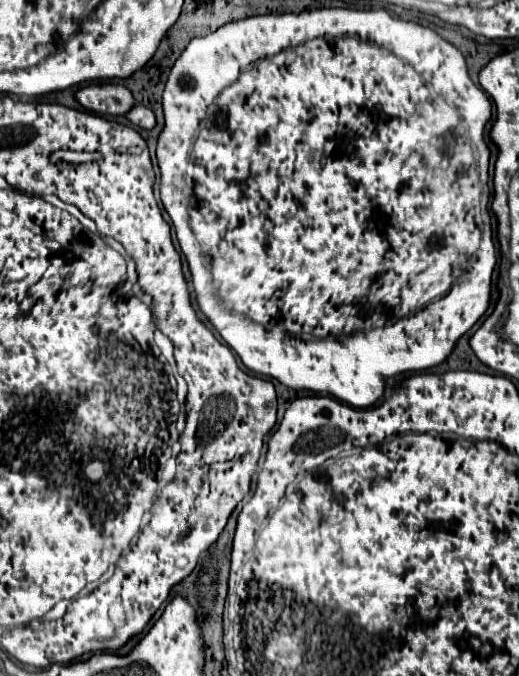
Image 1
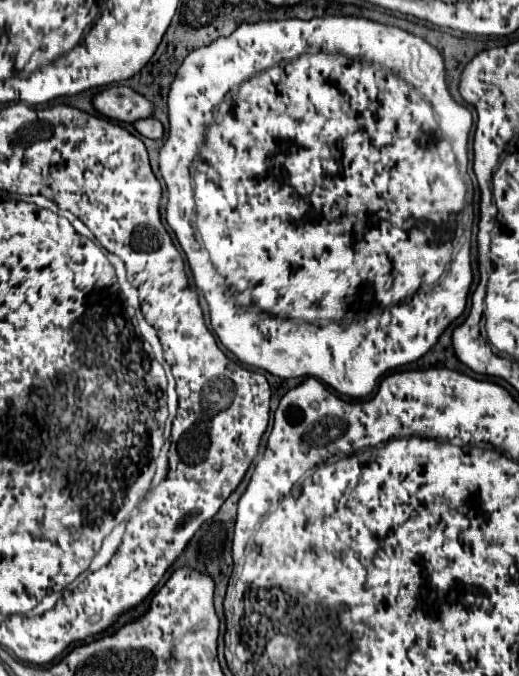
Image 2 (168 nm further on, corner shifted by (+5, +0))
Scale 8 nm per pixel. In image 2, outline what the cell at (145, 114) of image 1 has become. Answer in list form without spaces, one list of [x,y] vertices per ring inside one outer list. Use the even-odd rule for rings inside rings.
[[[153,116],[147,118],[147,120],[137,120],[133,126],[145,138],[151,138],[151,140],[161,140],[163,138],[163,124]]]

